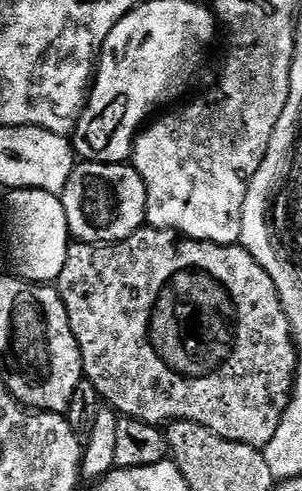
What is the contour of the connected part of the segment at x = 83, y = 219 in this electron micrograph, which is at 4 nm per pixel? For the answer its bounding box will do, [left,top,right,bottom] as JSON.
[59,162,147,244]

